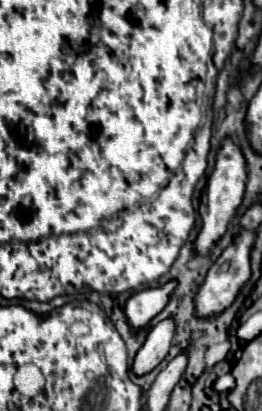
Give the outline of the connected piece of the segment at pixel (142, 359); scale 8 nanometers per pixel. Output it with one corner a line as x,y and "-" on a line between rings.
163,320
159,324
155,324
149,330
143,348
137,352
131,370
137,376
145,376
153,368
157,368
165,360
165,356
169,354
173,336
175,336
175,324
173,324
173,320

